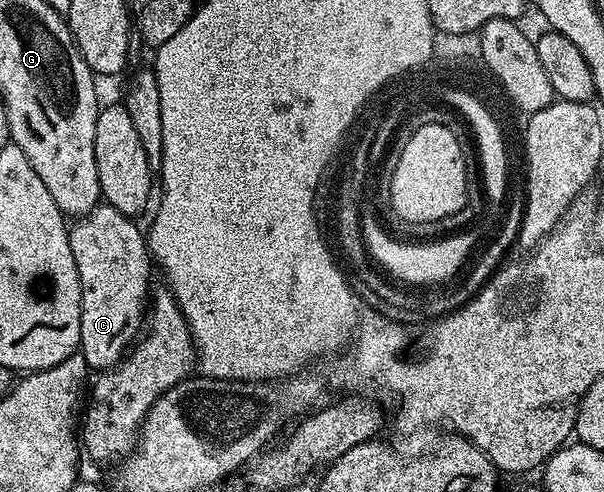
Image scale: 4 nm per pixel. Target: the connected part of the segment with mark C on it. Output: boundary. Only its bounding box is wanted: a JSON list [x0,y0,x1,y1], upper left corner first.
[69,204,153,372]

